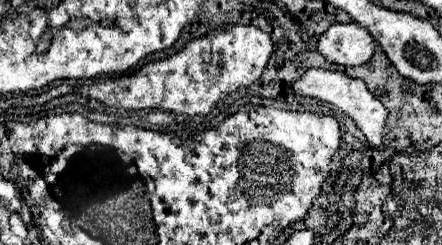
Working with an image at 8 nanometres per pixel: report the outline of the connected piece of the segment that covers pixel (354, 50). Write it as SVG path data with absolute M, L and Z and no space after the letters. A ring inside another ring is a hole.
M333 24L317 40L317 52L341 66L359 66L371 60L375 40L359 24Z

